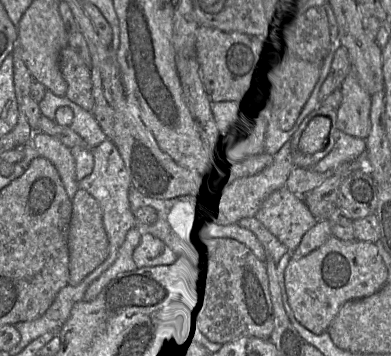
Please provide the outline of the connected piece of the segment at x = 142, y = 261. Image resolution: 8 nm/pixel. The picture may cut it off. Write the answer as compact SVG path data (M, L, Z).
M143 233L139 244L133 252L133 260L137 268L144 268L169 266L177 258L162 240L149 233Z

